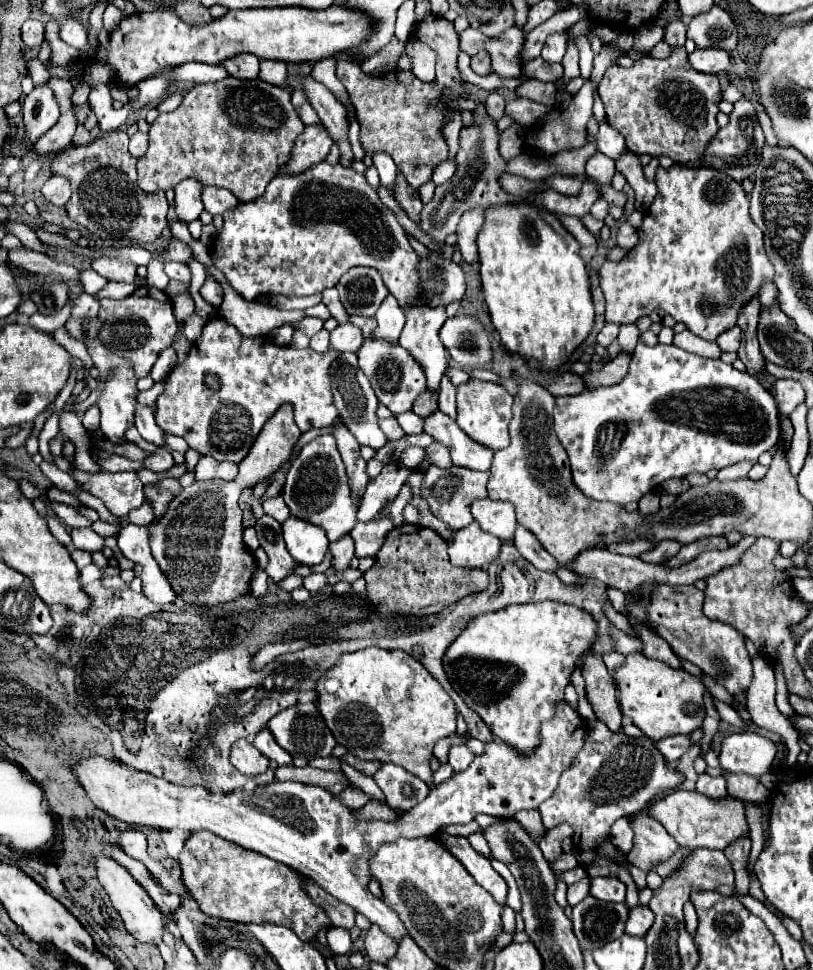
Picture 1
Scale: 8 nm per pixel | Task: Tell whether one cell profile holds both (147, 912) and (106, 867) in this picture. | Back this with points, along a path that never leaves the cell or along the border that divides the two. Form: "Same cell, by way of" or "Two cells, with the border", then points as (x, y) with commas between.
Same cell, by way of (123, 889)

